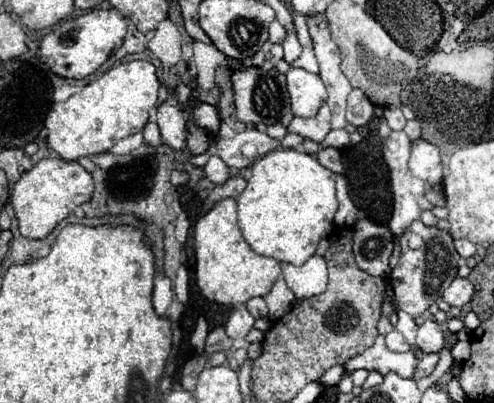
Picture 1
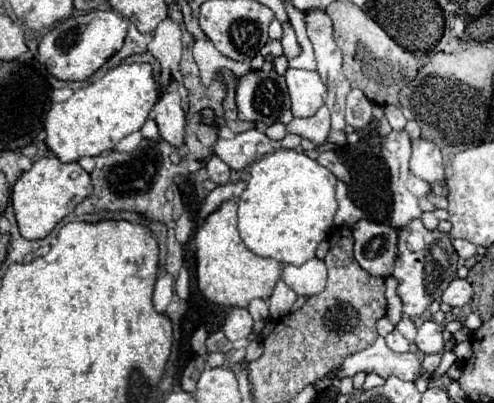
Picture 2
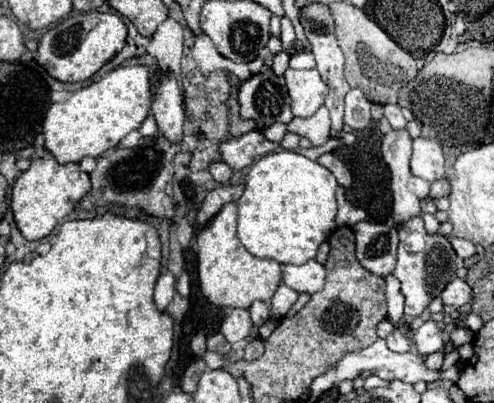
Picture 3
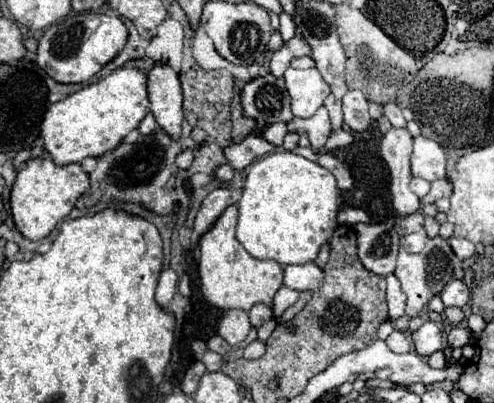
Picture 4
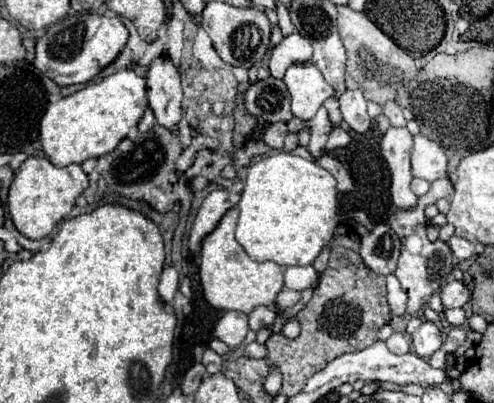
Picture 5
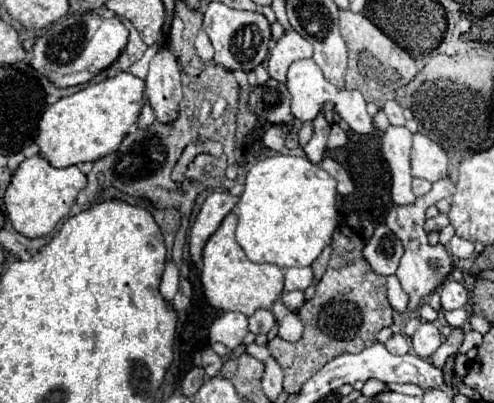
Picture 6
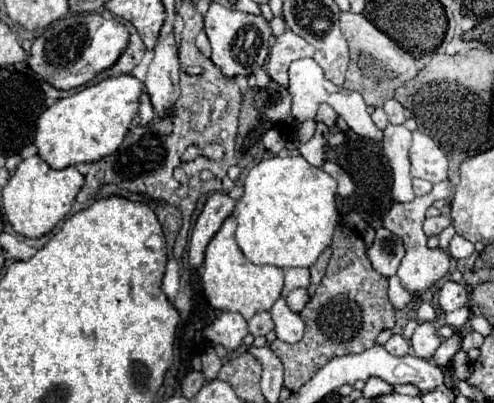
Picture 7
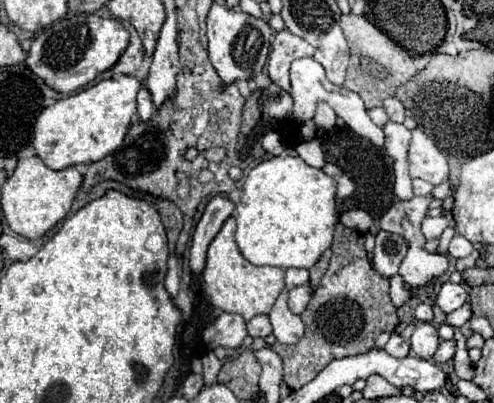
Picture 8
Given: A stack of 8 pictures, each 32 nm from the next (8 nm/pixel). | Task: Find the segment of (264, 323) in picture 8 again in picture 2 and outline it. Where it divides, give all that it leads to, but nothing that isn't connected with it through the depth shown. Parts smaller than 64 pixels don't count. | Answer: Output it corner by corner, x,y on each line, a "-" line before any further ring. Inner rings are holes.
260,298
252,300
248,304
248,312
252,314
254,320
268,320
268,304
266,304
266,300
260,300

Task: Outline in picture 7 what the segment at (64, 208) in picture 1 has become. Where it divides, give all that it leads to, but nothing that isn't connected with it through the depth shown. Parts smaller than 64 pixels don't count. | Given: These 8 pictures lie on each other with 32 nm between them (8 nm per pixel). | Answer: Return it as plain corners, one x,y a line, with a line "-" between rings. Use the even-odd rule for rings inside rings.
32,156
22,160
12,178
8,180
2,192
2,206
14,232
26,238
40,238
52,232
52,228
70,212
72,202
82,186
84,176
76,170
76,166
54,170
40,156

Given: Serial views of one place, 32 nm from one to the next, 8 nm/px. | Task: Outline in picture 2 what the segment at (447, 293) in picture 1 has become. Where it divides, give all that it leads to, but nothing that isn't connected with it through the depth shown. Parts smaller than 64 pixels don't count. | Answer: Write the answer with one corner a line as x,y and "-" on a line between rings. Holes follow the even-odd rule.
454,278
450,282
450,286
442,294
442,302
450,304
452,308
454,306
464,306
470,300
472,300
472,286
466,280
462,280
462,278

